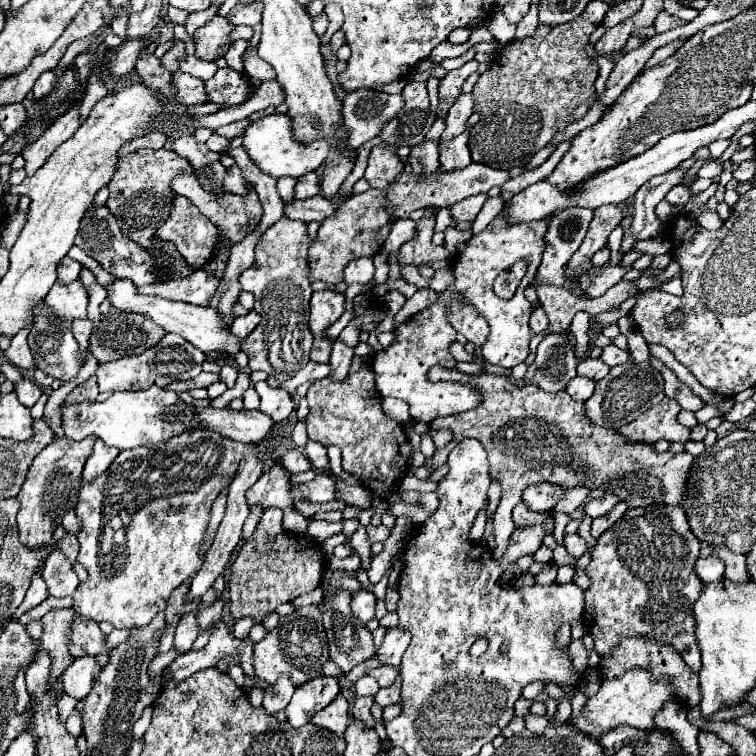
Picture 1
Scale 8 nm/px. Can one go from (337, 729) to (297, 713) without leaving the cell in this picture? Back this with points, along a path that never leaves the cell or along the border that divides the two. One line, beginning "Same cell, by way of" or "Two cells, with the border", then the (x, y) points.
Two cells, with the border (311, 722), (312, 717), (318, 711), (327, 707), (341, 694)

